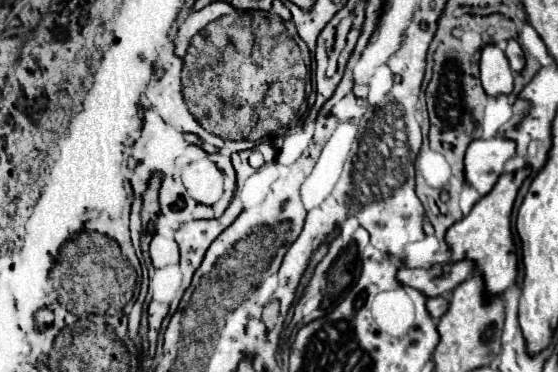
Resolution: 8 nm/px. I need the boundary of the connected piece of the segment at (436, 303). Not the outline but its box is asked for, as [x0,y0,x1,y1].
[426,296,448,320]

